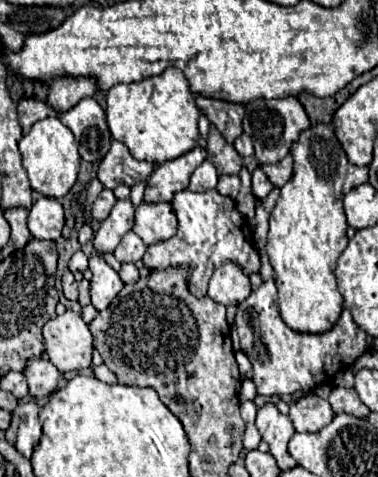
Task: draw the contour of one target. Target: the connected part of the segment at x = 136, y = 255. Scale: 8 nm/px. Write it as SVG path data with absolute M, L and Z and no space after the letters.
M129 230L113 254L119 262L137 262L143 258L145 250L147 250L147 246L143 244L143 240L133 230Z

